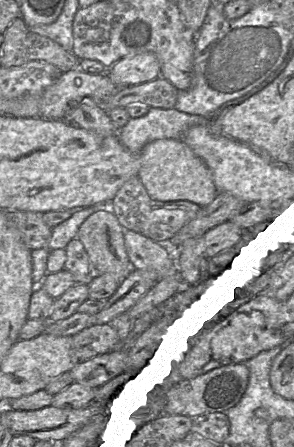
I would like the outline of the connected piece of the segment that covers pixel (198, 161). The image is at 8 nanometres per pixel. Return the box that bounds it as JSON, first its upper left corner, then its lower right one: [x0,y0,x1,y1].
[138,139,220,207]

